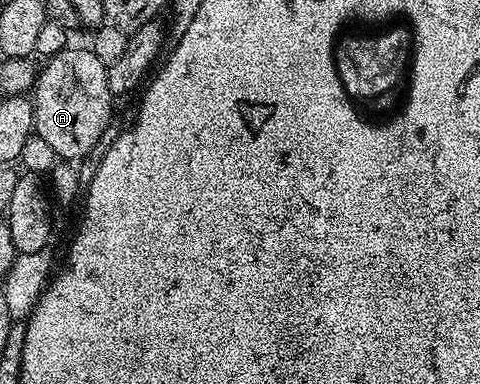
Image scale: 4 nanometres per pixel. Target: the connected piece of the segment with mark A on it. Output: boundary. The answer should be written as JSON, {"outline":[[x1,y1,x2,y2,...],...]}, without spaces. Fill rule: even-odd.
{"outline":[[89,48,63,49,42,64,33,87,34,133,53,147,56,159,82,160,112,125,108,67]]}

